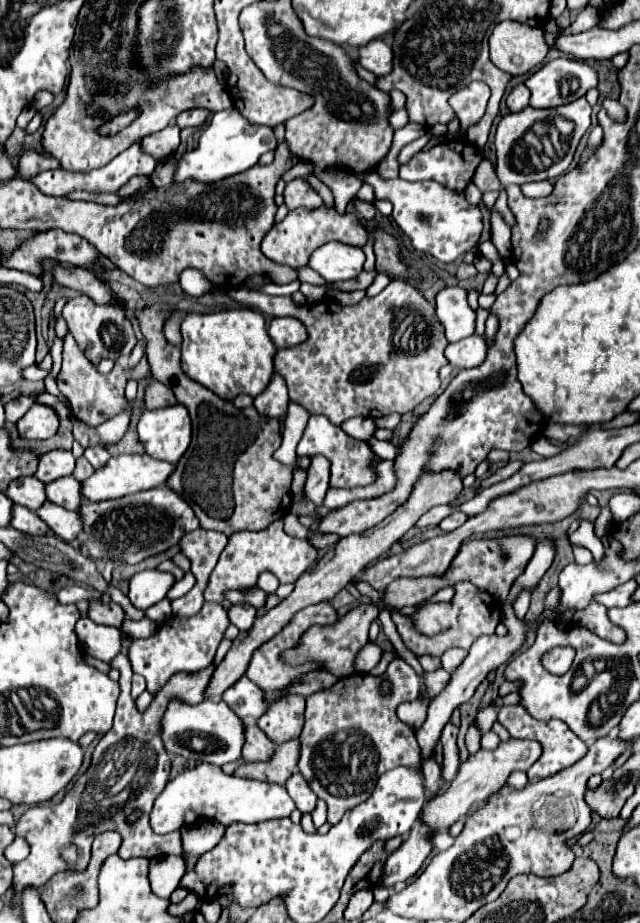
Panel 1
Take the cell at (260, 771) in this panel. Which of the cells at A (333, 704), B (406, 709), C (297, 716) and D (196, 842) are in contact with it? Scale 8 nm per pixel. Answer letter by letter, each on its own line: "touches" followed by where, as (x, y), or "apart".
A: touches (298, 754)
B: apart
C: touches (286, 740)
D: apart

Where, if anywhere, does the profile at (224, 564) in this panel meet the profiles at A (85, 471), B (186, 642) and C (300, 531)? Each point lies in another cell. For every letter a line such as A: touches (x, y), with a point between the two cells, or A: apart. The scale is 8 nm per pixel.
A: apart
B: touches (213, 602)
C: touches (290, 534)

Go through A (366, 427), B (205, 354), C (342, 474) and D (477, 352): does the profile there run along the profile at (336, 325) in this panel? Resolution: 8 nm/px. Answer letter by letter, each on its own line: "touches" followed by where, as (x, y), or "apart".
A: touches (357, 416)
B: touches (252, 308)
C: touches (327, 418)
D: touches (445, 355)

